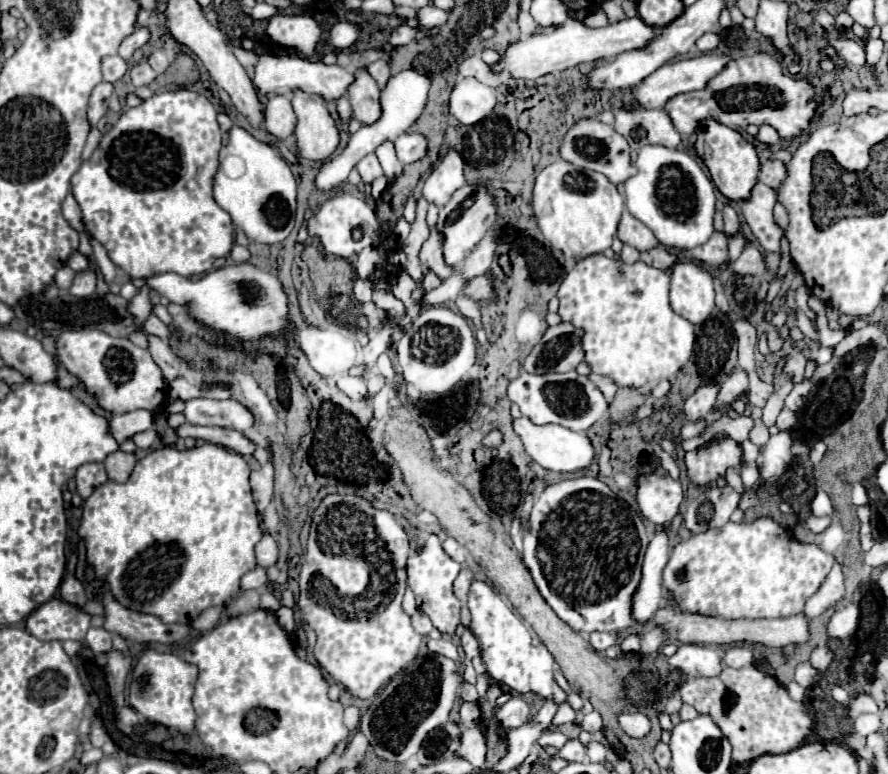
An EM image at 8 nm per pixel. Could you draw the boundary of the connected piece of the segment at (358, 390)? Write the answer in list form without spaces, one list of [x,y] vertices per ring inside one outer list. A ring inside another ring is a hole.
[[[345,375],[337,381],[337,387],[347,395],[351,397],[353,401],[361,401],[365,399],[367,395],[367,387],[365,387],[365,381],[359,379],[359,377],[351,377],[351,375]]]

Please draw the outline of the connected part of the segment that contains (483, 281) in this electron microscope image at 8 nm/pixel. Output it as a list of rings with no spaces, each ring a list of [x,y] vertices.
[[[489,275],[475,277],[475,279],[469,281],[467,287],[465,287],[465,297],[471,297],[471,299],[475,299],[475,301],[487,299],[489,295],[491,295],[491,281],[489,281]]]

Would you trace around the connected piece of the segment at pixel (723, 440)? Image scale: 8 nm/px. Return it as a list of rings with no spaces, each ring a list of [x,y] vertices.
[[[715,433],[697,449],[687,451],[683,461],[687,467],[687,479],[691,485],[699,487],[707,487],[719,477],[725,477],[727,469],[741,473],[745,465],[741,443],[731,439],[727,433]]]

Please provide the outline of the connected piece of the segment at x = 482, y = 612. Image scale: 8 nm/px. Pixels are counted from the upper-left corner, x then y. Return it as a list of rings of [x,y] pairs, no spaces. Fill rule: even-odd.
[[[473,581],[469,589],[469,603],[471,611],[471,633],[479,641],[481,657],[487,667],[487,673],[493,681],[513,689],[515,693],[537,693],[555,705],[563,705],[567,695],[557,685],[553,677],[553,657],[545,655],[545,647],[533,647],[533,637],[529,625],[513,611],[509,599],[499,593],[495,587],[487,585],[485,581]]]

